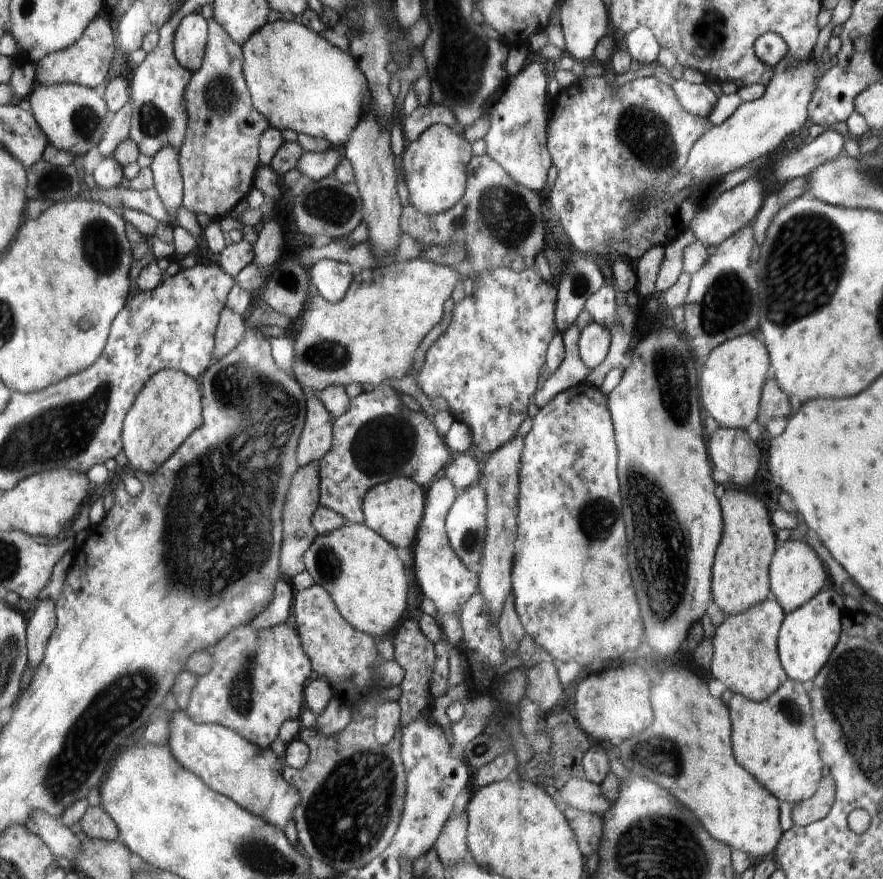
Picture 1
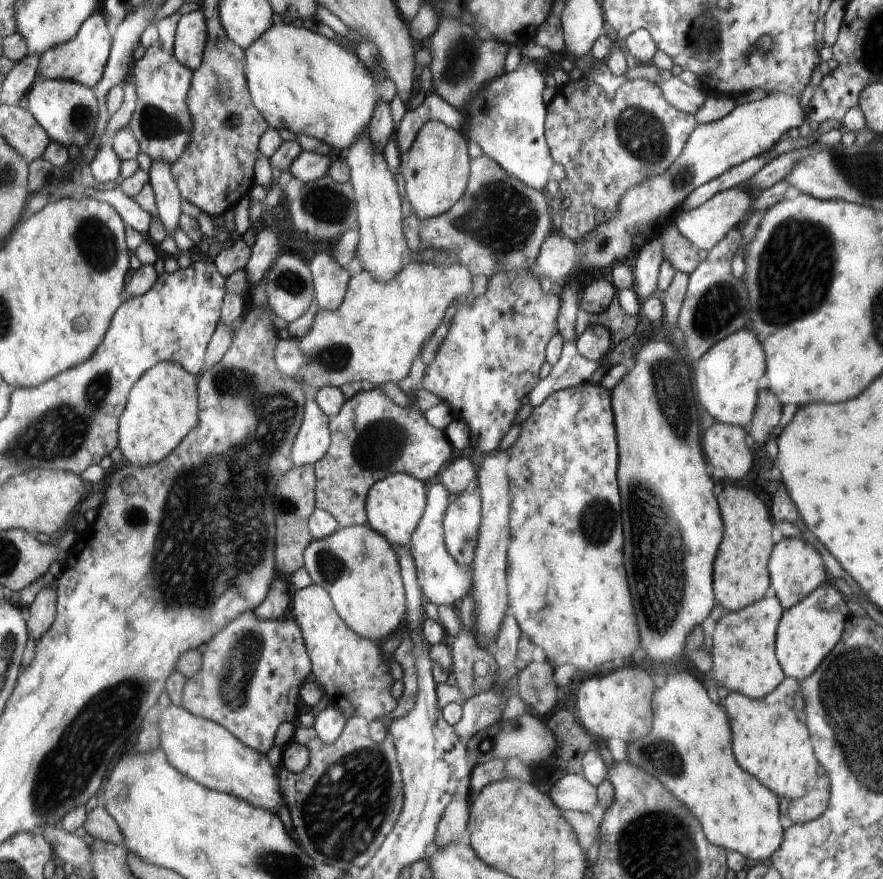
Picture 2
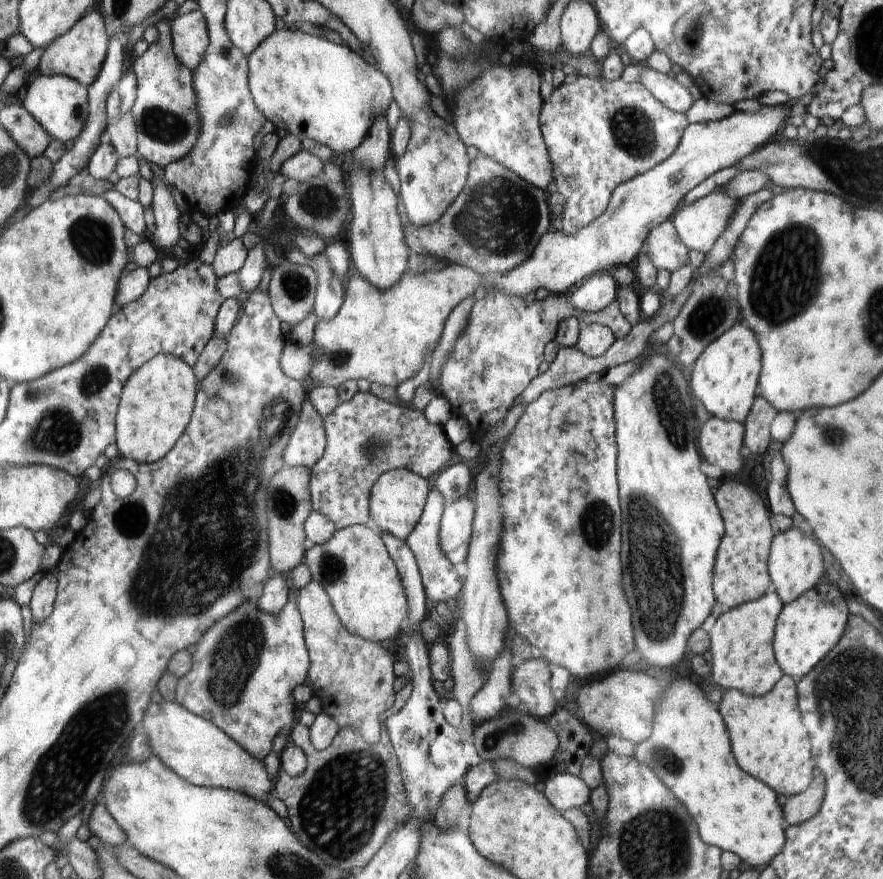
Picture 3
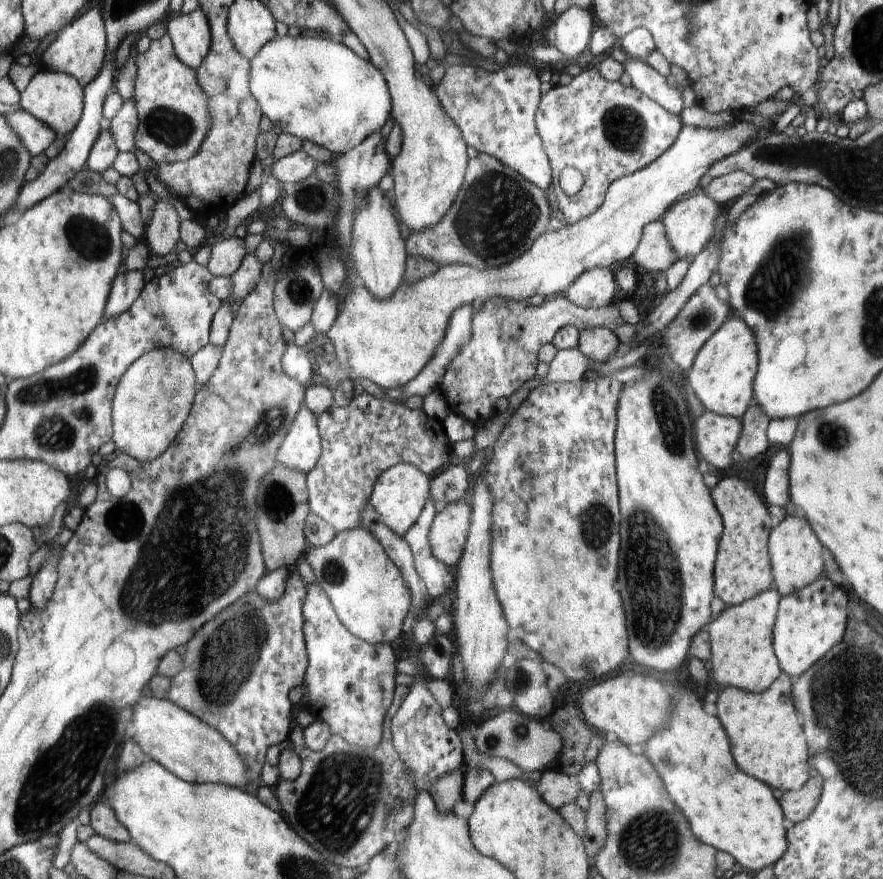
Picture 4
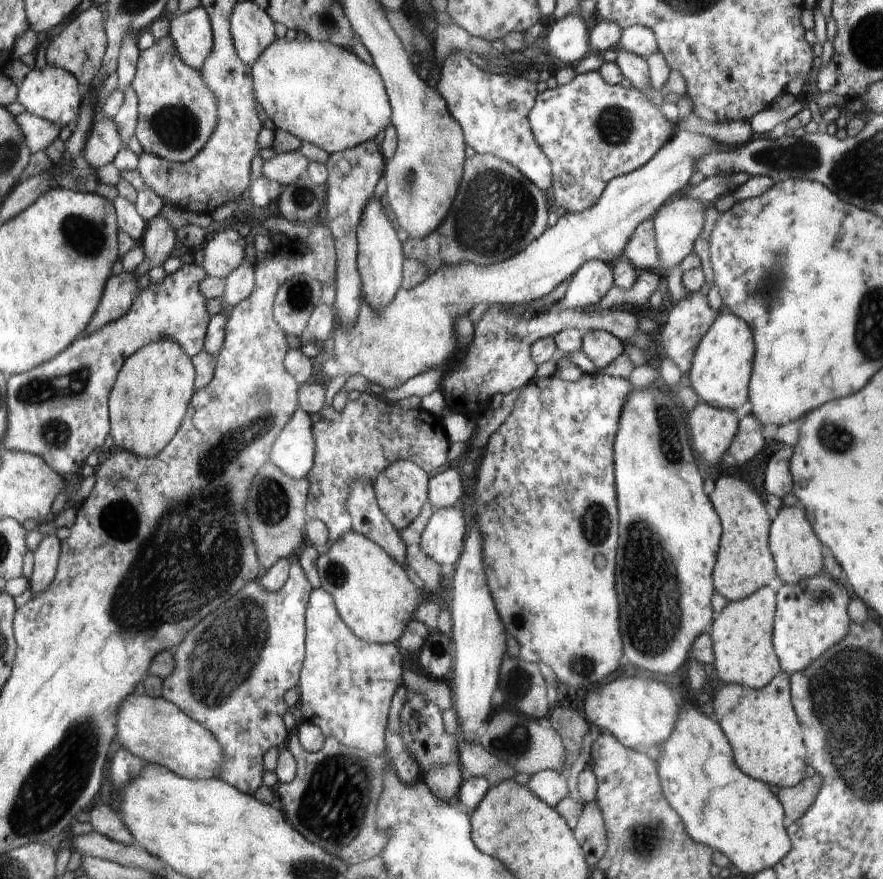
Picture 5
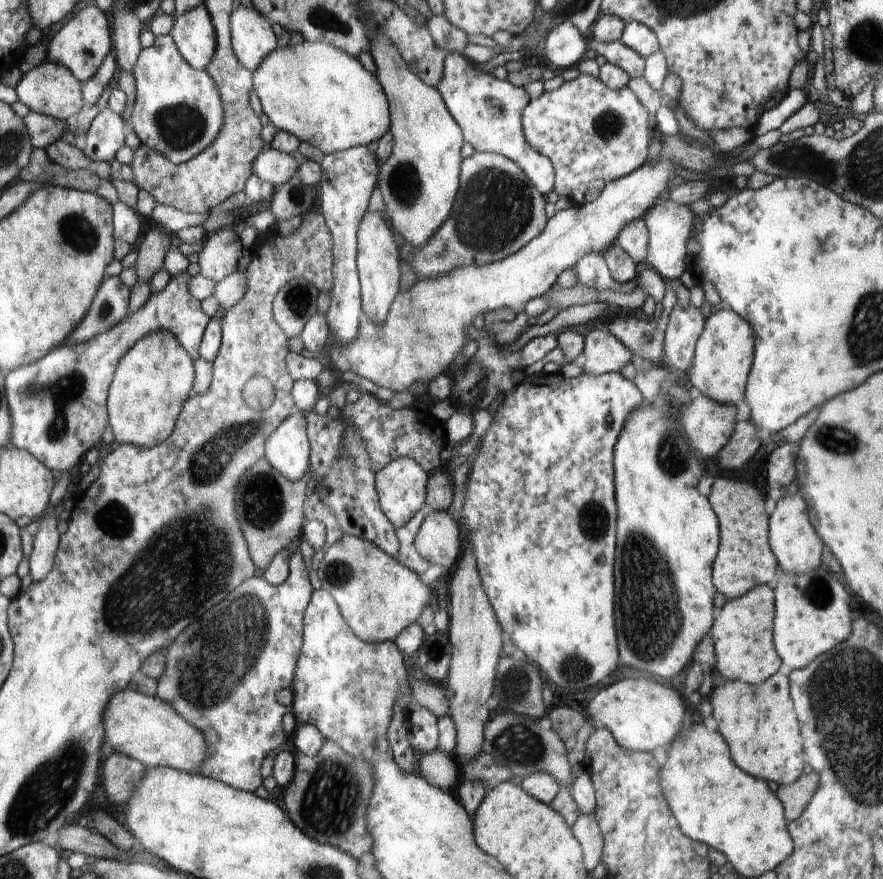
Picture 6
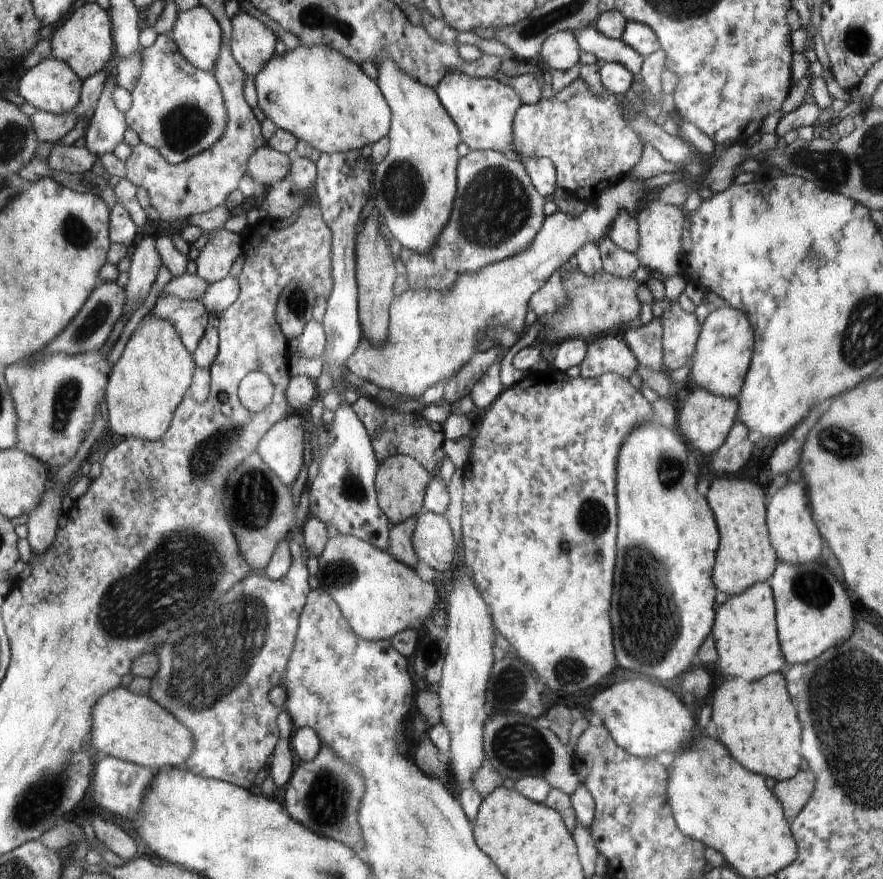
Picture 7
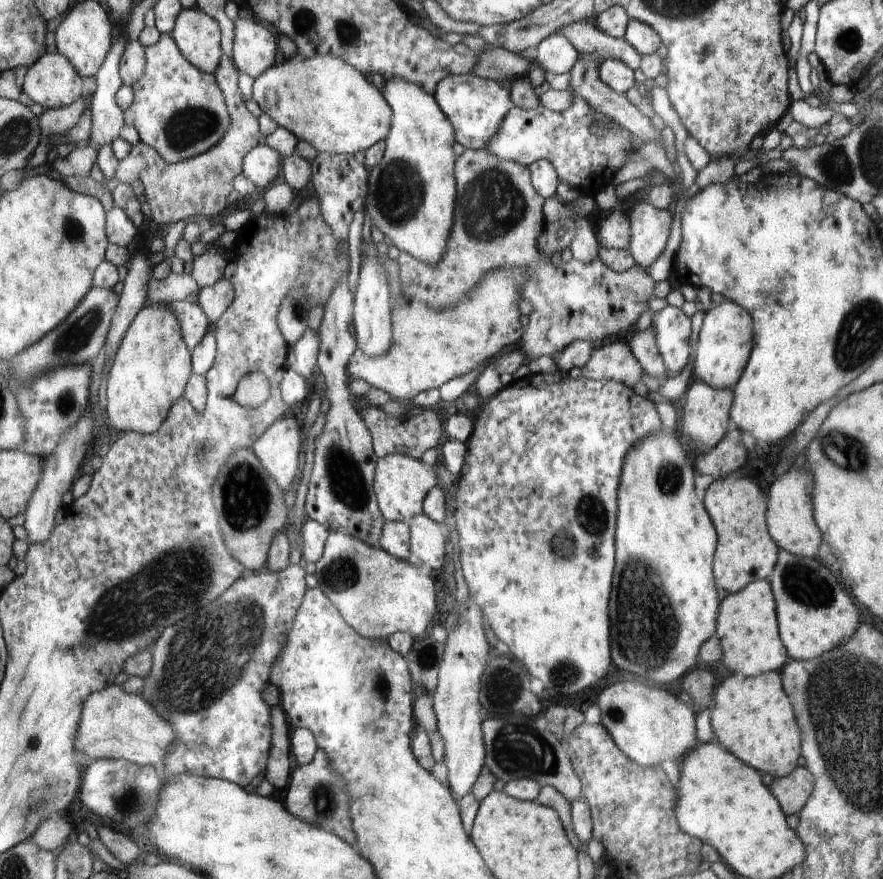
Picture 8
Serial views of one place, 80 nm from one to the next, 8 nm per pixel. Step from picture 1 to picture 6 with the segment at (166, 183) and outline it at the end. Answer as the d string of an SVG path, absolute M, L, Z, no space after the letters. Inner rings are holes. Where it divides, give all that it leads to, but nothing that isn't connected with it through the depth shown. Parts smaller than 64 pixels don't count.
M158 228L150 230L143 237L135 264L139 283L150 282L152 275L163 268L164 256L171 244L170 237L165 229L162 232Z

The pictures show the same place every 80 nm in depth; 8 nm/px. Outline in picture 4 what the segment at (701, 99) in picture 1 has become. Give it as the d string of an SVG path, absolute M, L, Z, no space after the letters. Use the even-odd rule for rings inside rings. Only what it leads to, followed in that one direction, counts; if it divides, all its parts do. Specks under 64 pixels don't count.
M629 58L624 63L625 72L632 79L632 86L653 98L662 108L679 115L682 110L682 93L678 86L671 86L657 70L640 59Z

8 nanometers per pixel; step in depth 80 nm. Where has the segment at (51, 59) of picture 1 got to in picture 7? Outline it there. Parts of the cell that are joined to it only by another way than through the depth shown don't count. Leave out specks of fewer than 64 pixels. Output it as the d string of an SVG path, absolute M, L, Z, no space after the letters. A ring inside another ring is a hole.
M86 3L80 6L66 22L58 27L51 39L51 55L64 61L84 82L99 70L108 69L112 61L115 42L112 42L113 26L110 26L108 14L98 3Z

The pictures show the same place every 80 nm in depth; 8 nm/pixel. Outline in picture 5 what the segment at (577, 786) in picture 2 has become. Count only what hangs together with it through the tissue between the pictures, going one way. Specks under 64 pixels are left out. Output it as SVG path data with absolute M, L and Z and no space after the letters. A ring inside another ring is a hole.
M544 769L531 775L527 787L546 804L556 806L568 796L567 774Z

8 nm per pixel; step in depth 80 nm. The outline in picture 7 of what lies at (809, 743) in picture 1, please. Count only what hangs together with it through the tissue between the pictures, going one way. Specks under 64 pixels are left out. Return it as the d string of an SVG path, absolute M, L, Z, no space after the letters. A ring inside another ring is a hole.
M780 672L767 674L757 681L730 677L713 688L707 702L714 710L711 720L718 726L717 739L744 768L776 781L788 780L798 774L802 762L800 722Z

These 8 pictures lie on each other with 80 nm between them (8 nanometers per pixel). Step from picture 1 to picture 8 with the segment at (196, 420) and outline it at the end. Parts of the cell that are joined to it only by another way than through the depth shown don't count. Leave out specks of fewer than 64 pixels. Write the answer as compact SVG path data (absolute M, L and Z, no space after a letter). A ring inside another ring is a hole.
M158 304L153 308L144 306L137 312L108 374L104 410L116 430L151 435L162 428L172 404L182 398L182 392L188 386L186 382L193 376L190 349L184 341L181 323L169 304Z

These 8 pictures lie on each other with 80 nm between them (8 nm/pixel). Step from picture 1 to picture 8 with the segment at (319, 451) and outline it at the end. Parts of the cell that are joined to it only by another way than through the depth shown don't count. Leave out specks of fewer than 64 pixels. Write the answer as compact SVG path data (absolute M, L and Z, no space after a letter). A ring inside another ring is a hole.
M286 415L274 422L252 446L261 463L283 491L291 488L296 476L302 450L301 430L295 417Z

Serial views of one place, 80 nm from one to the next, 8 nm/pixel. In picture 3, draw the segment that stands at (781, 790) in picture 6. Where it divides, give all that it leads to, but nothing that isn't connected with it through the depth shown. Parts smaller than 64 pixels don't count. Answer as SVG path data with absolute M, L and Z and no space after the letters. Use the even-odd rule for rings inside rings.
M820 773L816 778L812 779L806 790L787 797L783 815L788 824L797 825L810 820L816 815L816 810L820 810L822 800L824 800L824 790L825 778L824 774Z

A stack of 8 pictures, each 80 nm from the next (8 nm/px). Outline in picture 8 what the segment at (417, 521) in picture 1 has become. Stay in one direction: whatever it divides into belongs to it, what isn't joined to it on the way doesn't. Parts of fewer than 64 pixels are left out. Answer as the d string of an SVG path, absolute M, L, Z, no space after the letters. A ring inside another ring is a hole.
M391 453L377 460L377 474L374 488L376 489L378 504L385 513L387 521L407 522L413 516L422 513L422 500L437 486L436 474L422 466L423 462L402 453Z

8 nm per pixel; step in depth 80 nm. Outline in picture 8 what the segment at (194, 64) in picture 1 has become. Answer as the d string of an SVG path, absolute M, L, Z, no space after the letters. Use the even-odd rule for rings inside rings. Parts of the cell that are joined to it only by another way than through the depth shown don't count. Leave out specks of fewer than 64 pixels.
M197 6L182 9L175 20L172 37L178 40L178 48L202 68L203 73L214 73L223 58L220 52L220 28L216 18L212 20Z

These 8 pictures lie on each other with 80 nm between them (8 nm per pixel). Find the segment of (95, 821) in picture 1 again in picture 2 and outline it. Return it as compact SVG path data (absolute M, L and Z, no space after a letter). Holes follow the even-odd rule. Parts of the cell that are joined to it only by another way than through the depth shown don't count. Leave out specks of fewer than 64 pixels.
M101 803L93 805L85 818L85 831L94 839L102 839L107 843L123 844L121 827L113 815Z

